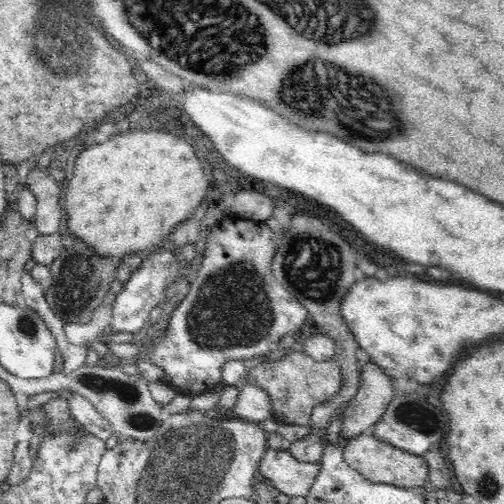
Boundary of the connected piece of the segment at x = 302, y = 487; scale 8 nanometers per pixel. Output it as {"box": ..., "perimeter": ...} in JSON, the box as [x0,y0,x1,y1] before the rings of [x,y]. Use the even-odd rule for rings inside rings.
{"box":[258,446,320,496],"perimeter":[[[268,446],[258,465],[258,474],[273,489],[288,496],[306,496],[320,472],[320,463],[300,462],[290,450],[275,450]]]}

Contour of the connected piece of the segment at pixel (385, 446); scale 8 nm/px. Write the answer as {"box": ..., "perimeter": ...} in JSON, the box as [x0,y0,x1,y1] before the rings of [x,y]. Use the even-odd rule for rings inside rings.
{"box":[343,432,429,490],"perimeter":[[[364,432],[356,438],[350,438],[343,449],[343,455],[350,467],[376,484],[392,484],[400,488],[419,490],[429,480],[428,461],[423,456],[400,450],[389,442],[380,440],[372,432]]]}

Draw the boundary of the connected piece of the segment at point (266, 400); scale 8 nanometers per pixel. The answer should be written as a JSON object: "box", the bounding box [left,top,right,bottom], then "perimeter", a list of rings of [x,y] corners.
{"box":[233,380,272,423],"perimeter":[[[245,380],[237,387],[239,396],[233,406],[233,414],[238,419],[258,423],[272,417],[272,400],[263,388]]]}

